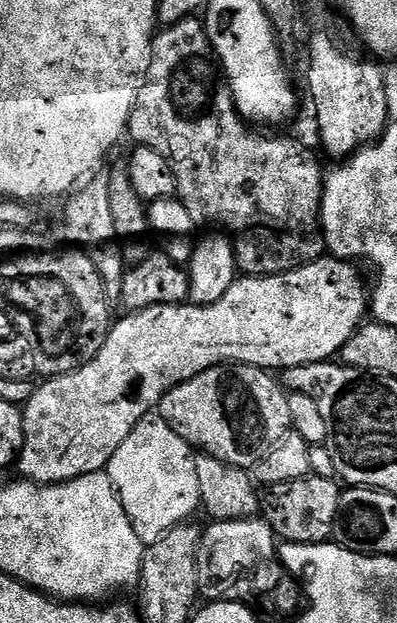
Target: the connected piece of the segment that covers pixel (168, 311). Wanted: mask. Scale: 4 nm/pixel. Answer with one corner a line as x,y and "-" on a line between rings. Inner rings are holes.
323,258
315,260
313,264
304,264
300,268
293,268
290,272
281,272
275,276
243,275
234,281
234,284
228,290
228,294
224,294
224,298
220,298
220,302
215,304
196,304
193,302
161,304
160,306
152,306
139,312
126,314
126,317
119,324
117,321
111,327
108,338
104,342
102,349
96,354
96,358
92,358
86,364
81,364
76,370
65,372
63,376
50,376
46,378
42,385
39,383
35,387
32,398
24,406
22,414
26,441
22,447
21,454
18,456
18,463
16,465
16,472
22,475
19,477
31,484
66,484
69,480
75,480
84,474
103,471
109,465
112,454
116,454
120,442
124,442
124,438
128,438
128,434
132,434
132,430
141,420
147,419
153,413
150,412
153,408
155,411
161,405
162,399
173,388
188,382
192,378
196,378
196,374
200,374
209,368
214,368
218,364
251,364
257,368
265,368
267,370
275,370
274,368
285,370
288,368
299,368
305,364
320,364
337,357
344,345
358,333
359,328
362,327
368,316
368,284
367,281
366,284
362,281
361,274
354,268
357,267
345,260

